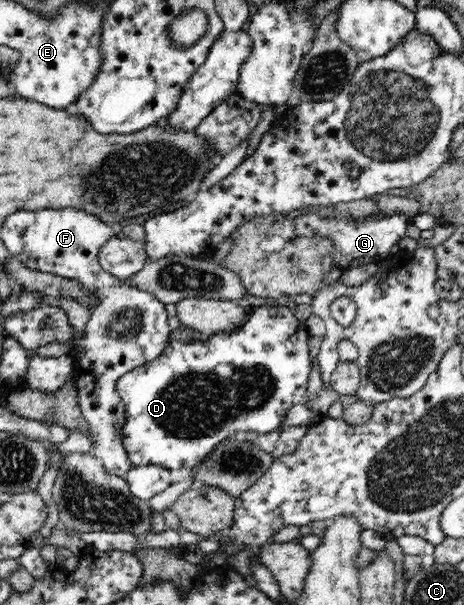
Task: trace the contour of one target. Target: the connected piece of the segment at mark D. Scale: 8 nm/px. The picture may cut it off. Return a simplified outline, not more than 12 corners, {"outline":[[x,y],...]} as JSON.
{"outline":[[293,308],[170,338],[116,385],[131,465],[191,469],[305,402]]}

